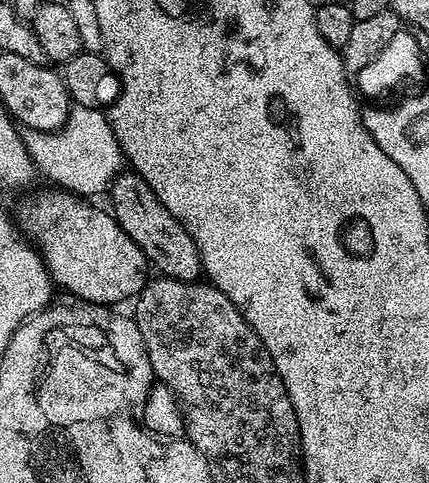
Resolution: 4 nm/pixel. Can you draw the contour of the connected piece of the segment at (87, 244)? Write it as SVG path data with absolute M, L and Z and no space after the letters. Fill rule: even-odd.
M48 189L37 195L37 203L29 203L21 211L19 226L26 239L33 244L45 260L49 278L62 292L74 299L82 299L88 305L121 305L124 299L132 300L143 288L151 275L151 264L146 259L143 249L127 237L108 210L100 211L92 207L88 198L74 195L71 191Z

